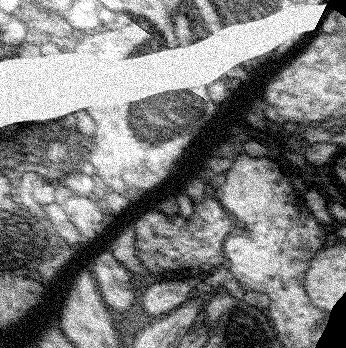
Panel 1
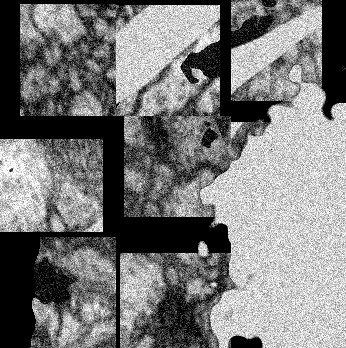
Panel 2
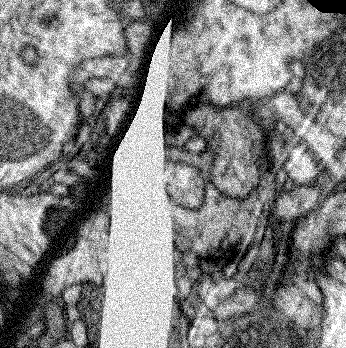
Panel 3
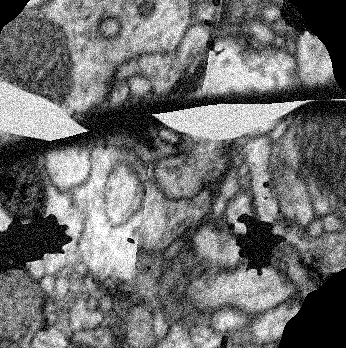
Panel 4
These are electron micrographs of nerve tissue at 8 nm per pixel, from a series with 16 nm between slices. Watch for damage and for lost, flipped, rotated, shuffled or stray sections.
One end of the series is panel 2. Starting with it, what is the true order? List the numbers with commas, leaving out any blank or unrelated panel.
2, 1, 3, 4

